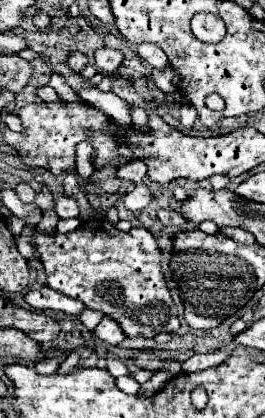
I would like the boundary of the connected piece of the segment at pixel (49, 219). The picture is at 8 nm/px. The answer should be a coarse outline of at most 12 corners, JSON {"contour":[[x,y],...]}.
{"contour":[[54,209],[43,212],[38,229],[53,235],[59,221]]}

